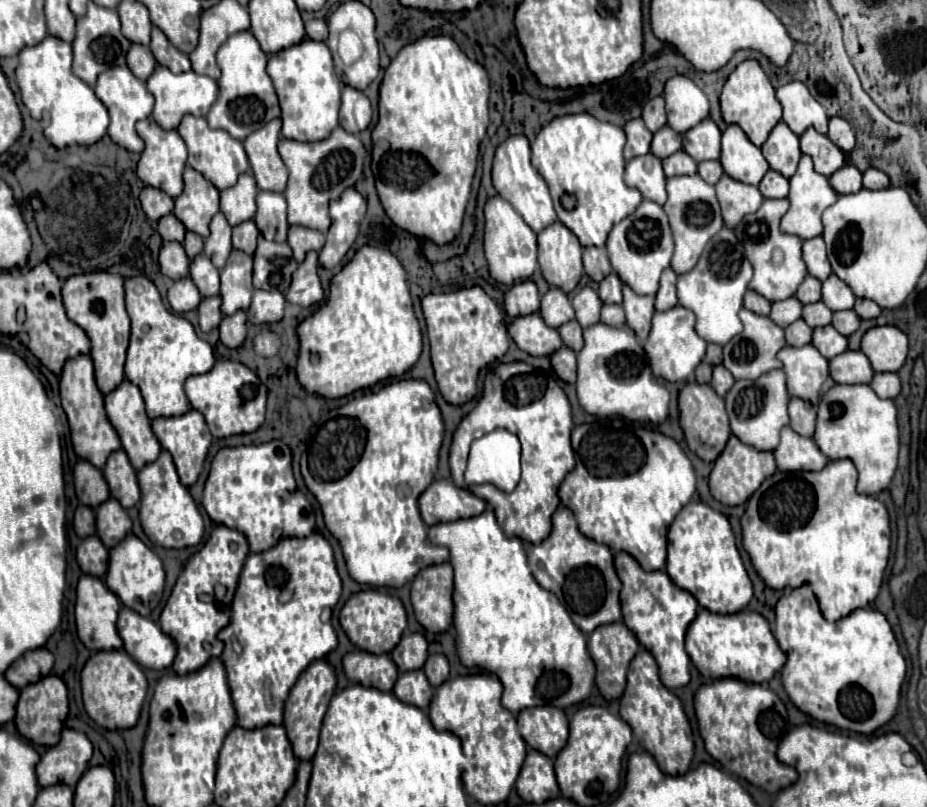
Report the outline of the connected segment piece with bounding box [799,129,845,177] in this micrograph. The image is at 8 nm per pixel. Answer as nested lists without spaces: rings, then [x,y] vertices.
[[[807,129],[799,139],[801,151],[813,159],[817,173],[829,177],[845,165],[845,153],[837,145],[833,145],[827,135],[817,133],[815,129]]]

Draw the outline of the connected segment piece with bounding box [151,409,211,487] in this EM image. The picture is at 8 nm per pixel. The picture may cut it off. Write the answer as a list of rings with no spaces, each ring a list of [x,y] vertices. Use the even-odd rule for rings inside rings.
[[[189,409],[185,415],[179,415],[179,417],[157,417],[151,421],[151,429],[153,429],[155,437],[159,439],[161,447],[171,453],[181,483],[187,487],[193,485],[203,469],[207,449],[211,445],[211,433],[209,433],[201,413],[197,413],[195,409]]]

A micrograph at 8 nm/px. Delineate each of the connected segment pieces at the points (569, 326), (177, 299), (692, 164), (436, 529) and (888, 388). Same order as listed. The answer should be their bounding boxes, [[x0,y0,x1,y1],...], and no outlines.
[[559,319,583,353],[167,277,201,313],[663,151,697,177],[429,507,595,715],[869,373,901,399]]

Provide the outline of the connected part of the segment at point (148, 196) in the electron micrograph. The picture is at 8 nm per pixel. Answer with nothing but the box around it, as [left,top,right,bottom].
[139,187,173,221]

